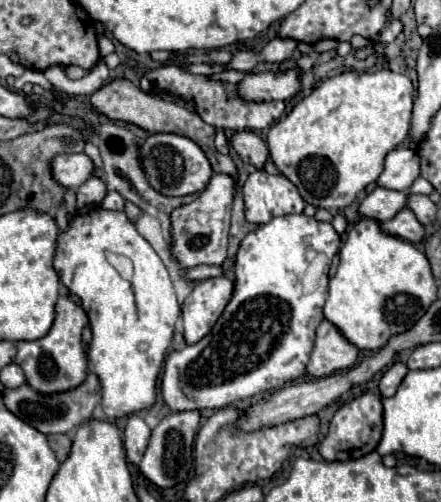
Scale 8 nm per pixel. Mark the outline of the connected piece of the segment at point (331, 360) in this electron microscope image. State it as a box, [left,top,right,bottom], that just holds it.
[306,320,358,378]

